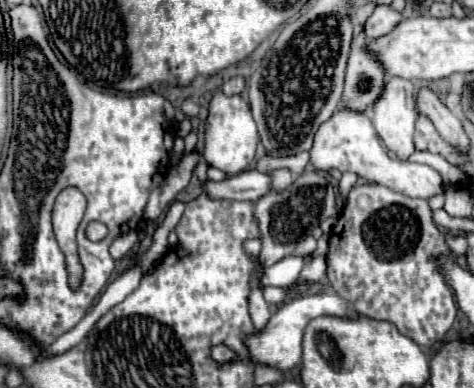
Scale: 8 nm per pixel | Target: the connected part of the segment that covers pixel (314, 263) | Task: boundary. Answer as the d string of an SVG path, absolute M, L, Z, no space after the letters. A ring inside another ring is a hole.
M318 256L310 262L304 264L302 268L302 274L300 274L300 280L306 280L306 282L320 282L320 280L326 280L326 258L324 256Z

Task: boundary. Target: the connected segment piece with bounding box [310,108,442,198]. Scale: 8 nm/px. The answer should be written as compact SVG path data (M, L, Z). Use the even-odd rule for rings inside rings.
M338 108L330 116L330 120L326 120L318 128L310 156L312 156L310 160L316 170L326 172L330 168L338 168L340 172L354 172L360 178L368 180L370 184L382 184L386 188L392 188L394 192L402 192L412 198L430 198L442 190L442 178L430 166L402 162L398 158L388 156L386 148L382 146L380 138L376 136L374 126L366 112L358 114L358 110Z

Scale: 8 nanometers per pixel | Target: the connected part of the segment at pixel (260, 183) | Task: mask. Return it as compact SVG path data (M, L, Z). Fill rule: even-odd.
M246 170L242 174L226 178L224 182L206 180L202 186L204 192L210 194L210 198L256 202L260 196L264 196L270 190L270 176L258 170Z

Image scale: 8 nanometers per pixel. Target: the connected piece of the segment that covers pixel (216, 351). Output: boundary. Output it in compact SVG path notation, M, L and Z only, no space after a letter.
M212 346L210 348L210 358L214 362L218 362L218 366L222 366L224 362L236 362L238 354L234 350L230 350L228 346Z

